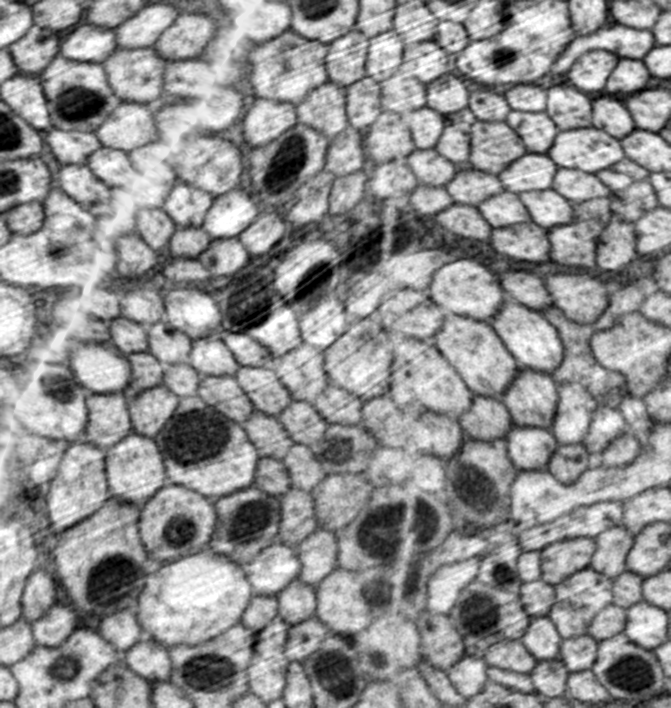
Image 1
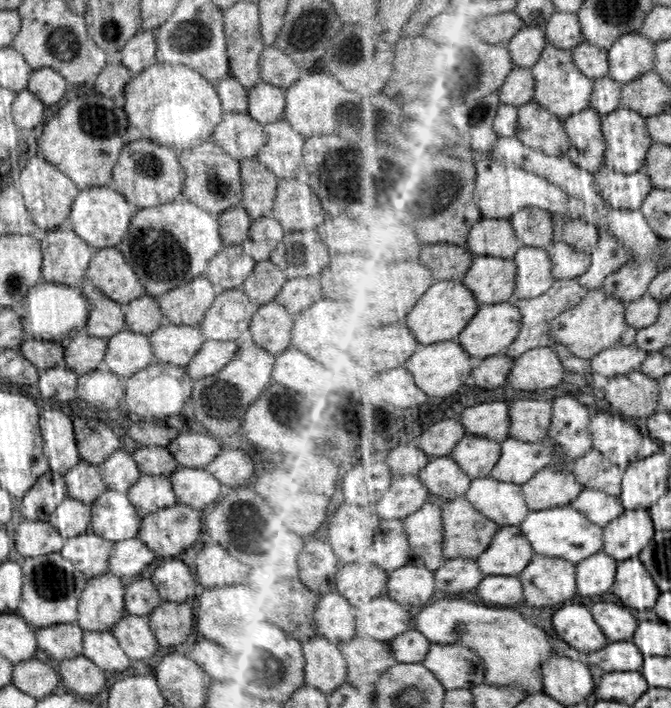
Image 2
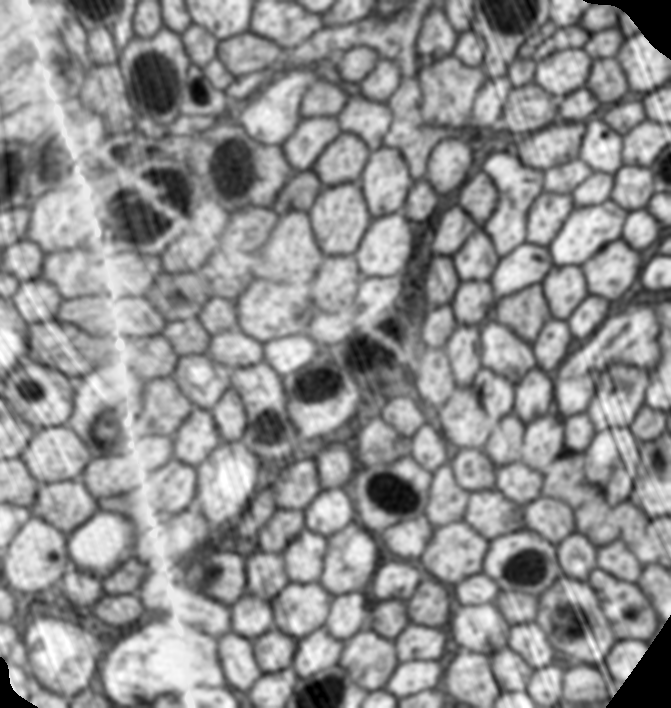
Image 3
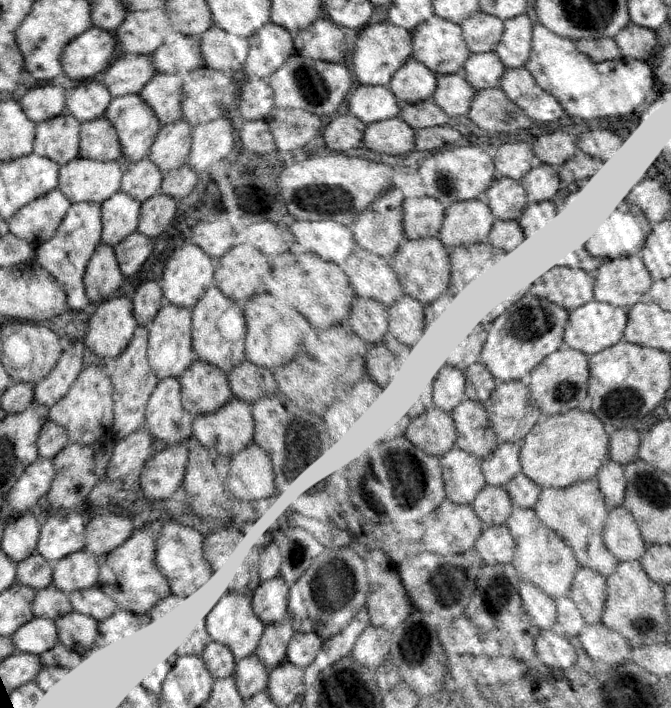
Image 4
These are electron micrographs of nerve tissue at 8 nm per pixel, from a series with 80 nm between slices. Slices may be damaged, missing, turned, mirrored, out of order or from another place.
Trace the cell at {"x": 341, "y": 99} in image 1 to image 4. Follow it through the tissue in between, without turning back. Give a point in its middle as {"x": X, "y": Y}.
{"x": 273, "y": 46}

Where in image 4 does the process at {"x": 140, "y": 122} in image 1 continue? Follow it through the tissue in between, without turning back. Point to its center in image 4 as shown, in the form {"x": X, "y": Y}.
{"x": 452, "y": 2}

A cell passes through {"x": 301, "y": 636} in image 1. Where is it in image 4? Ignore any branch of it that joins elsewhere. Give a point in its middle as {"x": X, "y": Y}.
{"x": 498, "y": 544}

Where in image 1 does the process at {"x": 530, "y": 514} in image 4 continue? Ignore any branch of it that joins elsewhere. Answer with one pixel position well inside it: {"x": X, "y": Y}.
{"x": 265, "y": 671}

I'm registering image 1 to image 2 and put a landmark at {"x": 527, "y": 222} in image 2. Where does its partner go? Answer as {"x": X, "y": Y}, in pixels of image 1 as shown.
{"x": 564, "y": 469}

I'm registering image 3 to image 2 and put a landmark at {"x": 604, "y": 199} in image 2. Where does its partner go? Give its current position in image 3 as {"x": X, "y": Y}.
{"x": 345, "y": 27}

